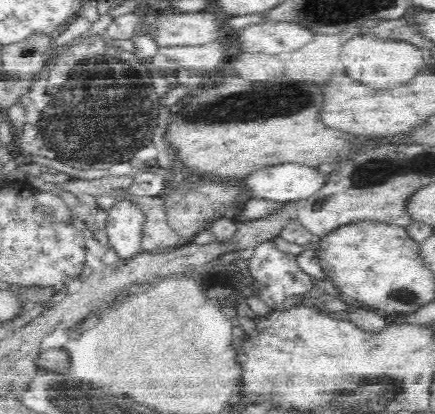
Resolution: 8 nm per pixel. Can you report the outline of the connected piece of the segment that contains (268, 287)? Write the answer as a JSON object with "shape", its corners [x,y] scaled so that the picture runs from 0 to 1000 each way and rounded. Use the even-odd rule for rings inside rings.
{"shape":[[[644,563],[616,572],[611,582],[602,582],[586,597],[584,616],[575,628],[572,650],[579,667],[598,686],[598,705],[591,717],[611,729],[611,734],[630,749],[644,749],[664,737],[669,717],[697,713],[715,703],[722,691],[722,674],[708,667],[683,640],[683,621],[657,614],[648,601],[634,597],[632,582],[646,572]]]}

